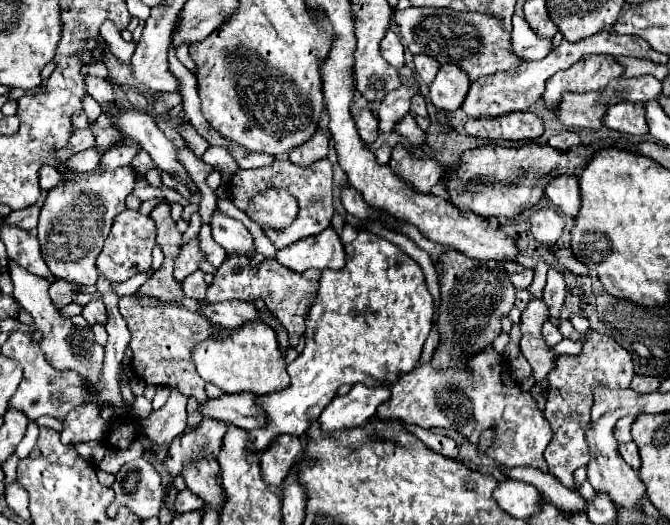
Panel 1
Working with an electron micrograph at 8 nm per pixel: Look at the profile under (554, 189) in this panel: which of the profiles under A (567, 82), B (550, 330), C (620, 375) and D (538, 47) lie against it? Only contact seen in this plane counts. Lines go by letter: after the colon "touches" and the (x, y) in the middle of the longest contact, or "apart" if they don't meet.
A: apart
B: apart
C: apart
D: apart

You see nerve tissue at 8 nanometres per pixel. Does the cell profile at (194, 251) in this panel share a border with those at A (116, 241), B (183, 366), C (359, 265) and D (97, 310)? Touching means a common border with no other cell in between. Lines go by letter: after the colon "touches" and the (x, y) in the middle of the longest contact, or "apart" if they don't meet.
A: apart
B: touches (174, 266)
C: apart
D: apart

